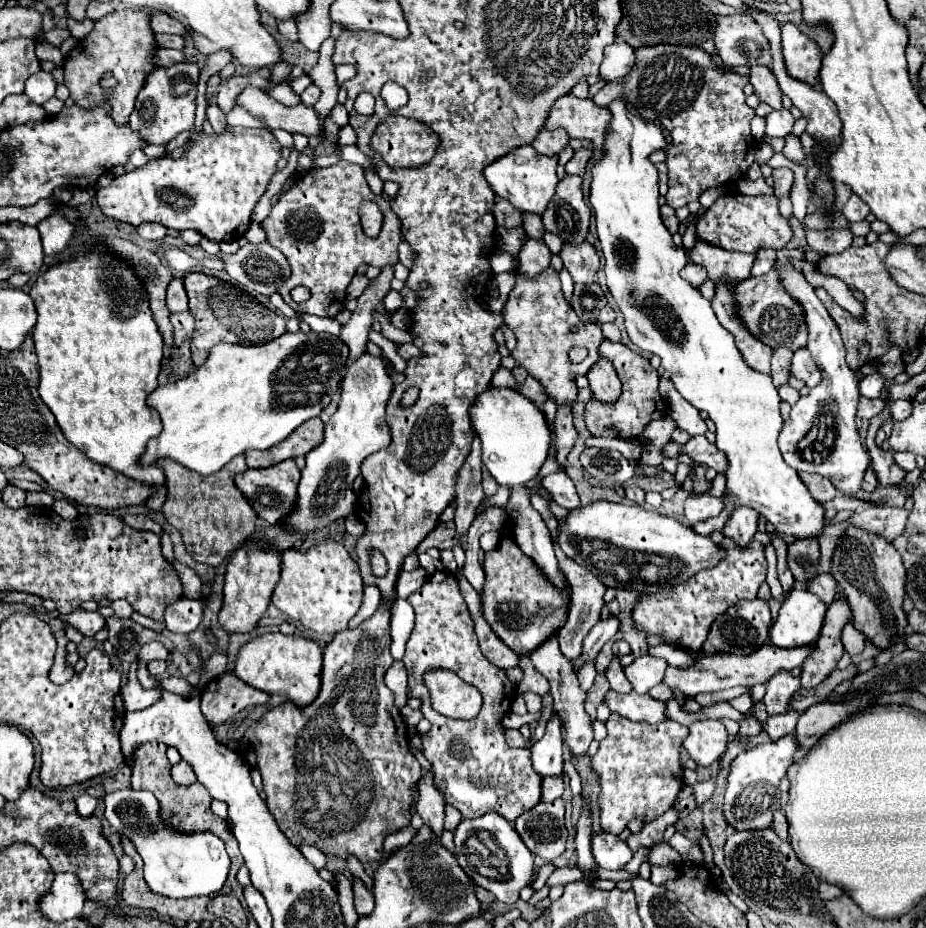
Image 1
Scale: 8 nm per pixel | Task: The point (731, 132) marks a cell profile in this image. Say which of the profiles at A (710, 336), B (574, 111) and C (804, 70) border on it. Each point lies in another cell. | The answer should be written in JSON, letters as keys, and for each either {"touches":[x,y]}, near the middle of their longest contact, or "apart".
{"A":{"touches":[623,98]},"B":{"touches":[597,103]},"C":"apart"}

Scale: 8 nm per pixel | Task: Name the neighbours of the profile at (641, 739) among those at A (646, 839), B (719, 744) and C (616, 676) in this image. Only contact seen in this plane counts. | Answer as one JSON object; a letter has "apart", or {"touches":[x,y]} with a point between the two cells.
{"A":{"touches":[658,816]},"B":{"touches":[685,737]},"C":"apart"}

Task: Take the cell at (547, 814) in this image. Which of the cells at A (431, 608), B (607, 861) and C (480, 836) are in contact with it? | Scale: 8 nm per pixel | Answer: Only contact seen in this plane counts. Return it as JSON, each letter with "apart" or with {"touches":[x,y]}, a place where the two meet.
{"A":{"touches":[527,811]},"B":"apart","C":{"touches":[522,840]}}

